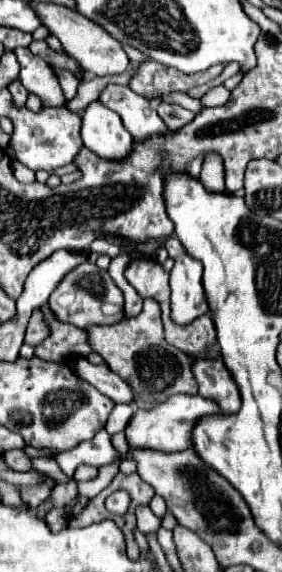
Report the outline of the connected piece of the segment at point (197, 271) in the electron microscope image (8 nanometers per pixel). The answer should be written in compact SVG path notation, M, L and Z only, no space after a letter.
M176 237L168 239L164 247L168 255L176 259L176 265L170 271L172 321L178 325L188 325L196 317L210 311L206 307L206 295L202 287L202 263L188 257Z

